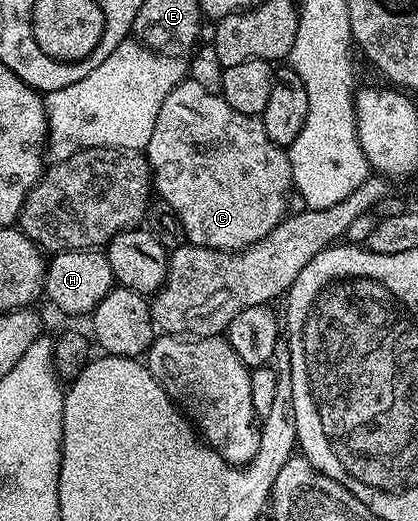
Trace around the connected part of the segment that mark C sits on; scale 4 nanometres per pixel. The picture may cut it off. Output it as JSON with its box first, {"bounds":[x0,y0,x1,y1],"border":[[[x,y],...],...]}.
{"bounds":[146,78,293,251],"border":[[[185,78],[162,101],[146,154],[152,166],[155,194],[178,213],[187,242],[217,247],[219,251],[244,250],[272,232],[287,216],[288,191],[290,195],[293,190],[287,150],[267,136],[263,118],[230,109],[223,95],[206,93],[190,78]]]}

